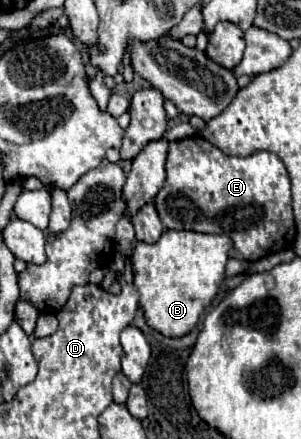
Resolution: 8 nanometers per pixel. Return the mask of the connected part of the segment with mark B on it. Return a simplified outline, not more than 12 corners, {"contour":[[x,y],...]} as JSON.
{"contour":[[166,230],[130,262],[148,326],[188,334],[232,240]]}

